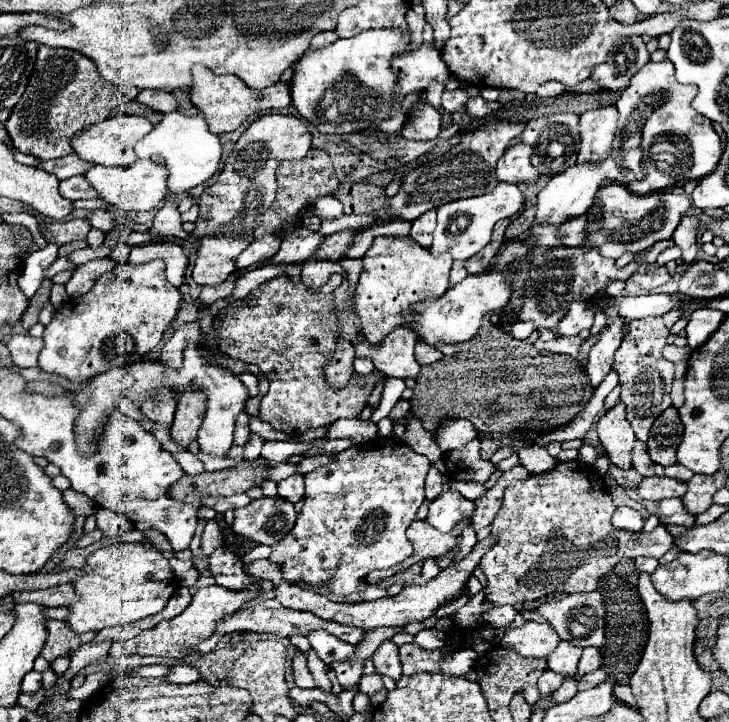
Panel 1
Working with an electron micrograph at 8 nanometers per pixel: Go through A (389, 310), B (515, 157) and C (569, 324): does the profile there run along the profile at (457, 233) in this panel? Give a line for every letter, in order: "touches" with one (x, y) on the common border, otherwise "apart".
A: touches (440, 254)
B: touches (512, 183)
C: apart

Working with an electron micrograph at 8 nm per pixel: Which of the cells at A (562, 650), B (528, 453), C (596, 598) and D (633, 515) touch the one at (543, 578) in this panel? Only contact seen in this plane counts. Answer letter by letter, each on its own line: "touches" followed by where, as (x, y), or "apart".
A: apart
B: touches (545, 470)
C: touches (582, 591)
D: touches (621, 528)

